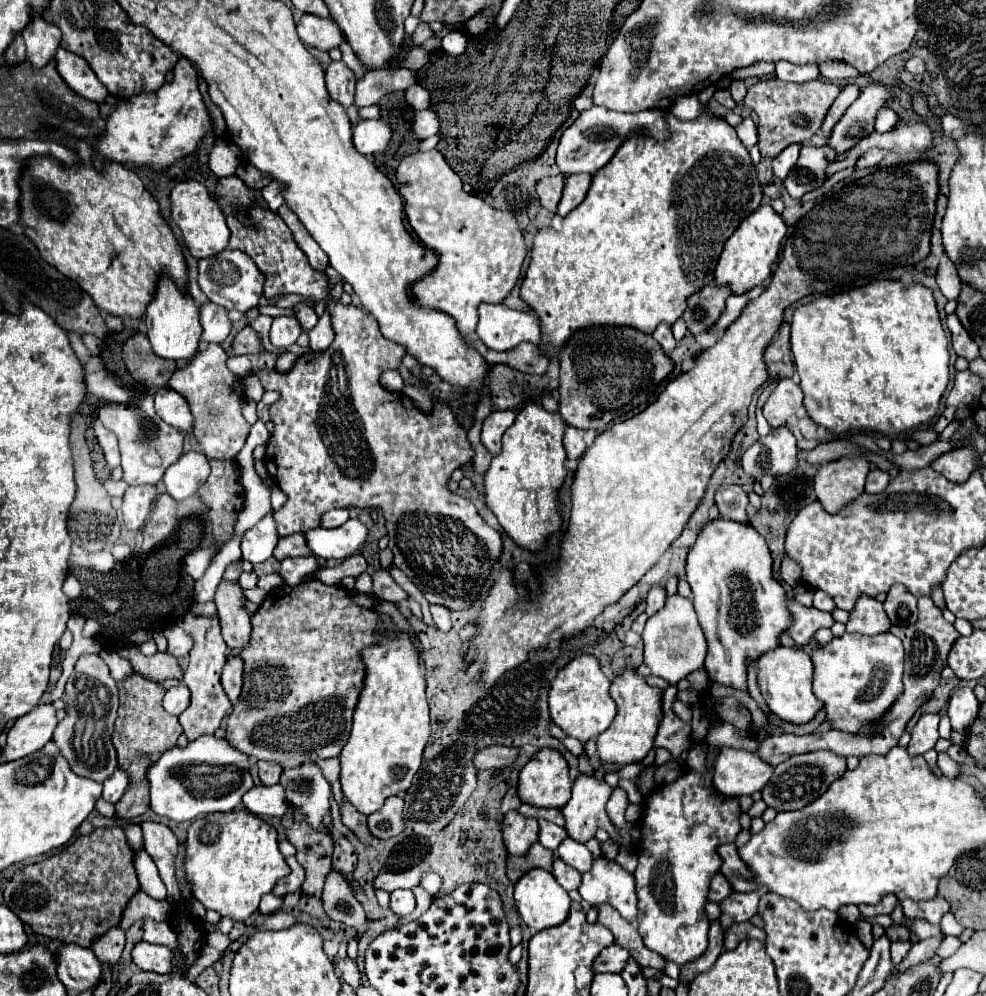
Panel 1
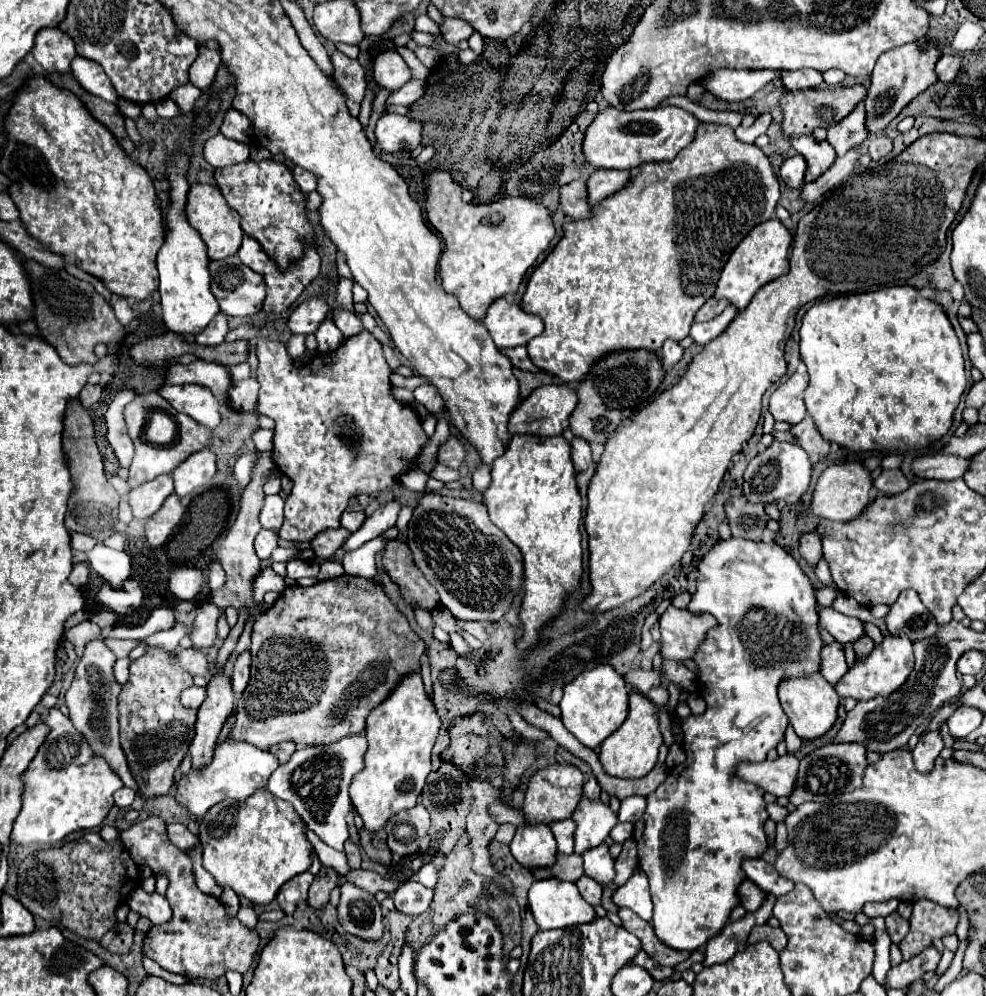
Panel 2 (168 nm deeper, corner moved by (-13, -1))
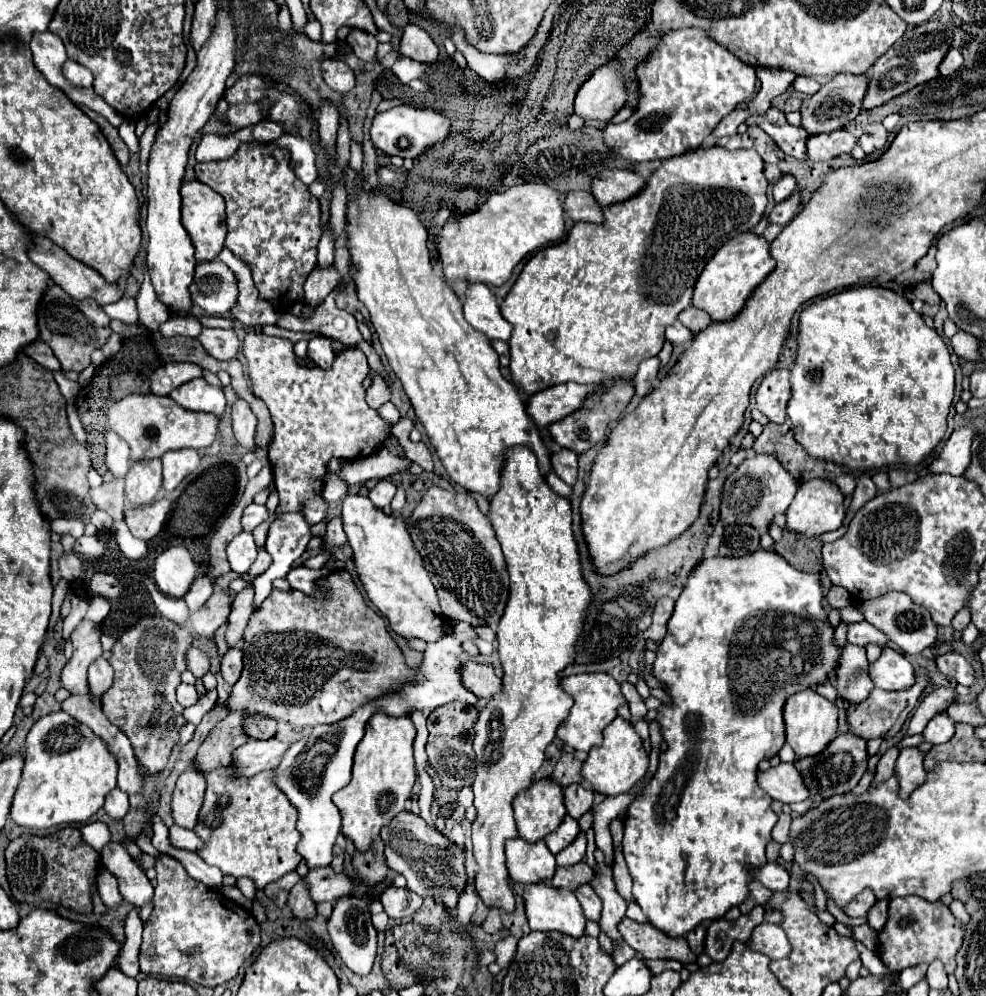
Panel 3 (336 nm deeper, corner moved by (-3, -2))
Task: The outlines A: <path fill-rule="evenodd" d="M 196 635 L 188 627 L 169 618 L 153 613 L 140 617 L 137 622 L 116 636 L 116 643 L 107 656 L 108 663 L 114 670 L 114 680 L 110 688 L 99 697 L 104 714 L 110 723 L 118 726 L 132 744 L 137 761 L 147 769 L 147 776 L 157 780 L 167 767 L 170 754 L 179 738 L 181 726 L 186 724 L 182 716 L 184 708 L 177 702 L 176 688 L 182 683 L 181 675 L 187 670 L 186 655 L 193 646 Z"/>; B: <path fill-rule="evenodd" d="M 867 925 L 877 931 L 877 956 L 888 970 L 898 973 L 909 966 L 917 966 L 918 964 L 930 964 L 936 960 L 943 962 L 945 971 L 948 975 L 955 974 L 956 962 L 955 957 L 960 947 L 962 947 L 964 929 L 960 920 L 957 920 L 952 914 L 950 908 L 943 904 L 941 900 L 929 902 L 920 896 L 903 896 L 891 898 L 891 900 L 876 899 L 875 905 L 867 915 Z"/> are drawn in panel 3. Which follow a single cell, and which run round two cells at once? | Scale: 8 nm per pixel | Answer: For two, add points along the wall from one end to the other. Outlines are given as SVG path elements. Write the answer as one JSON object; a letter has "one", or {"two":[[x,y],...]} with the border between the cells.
{"A":"one","B":{"two":[[889,901],[887,903],[885,923],[877,931]]}}

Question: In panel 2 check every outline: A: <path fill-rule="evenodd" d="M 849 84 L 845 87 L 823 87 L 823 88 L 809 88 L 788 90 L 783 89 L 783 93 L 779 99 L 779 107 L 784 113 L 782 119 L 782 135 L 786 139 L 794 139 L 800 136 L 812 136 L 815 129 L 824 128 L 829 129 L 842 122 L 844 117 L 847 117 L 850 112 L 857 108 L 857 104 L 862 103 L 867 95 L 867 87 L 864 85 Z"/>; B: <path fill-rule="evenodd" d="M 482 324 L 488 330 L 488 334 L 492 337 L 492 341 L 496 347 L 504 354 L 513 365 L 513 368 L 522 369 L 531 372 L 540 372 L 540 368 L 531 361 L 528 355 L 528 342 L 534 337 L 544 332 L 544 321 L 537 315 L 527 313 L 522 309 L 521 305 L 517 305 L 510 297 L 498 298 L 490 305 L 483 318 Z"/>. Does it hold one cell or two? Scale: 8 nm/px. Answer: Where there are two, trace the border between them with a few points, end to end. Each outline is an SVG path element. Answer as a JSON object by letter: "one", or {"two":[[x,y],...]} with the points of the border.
{"A":"one","B":{"two":[[526,346],[522,344],[499,349]]}}

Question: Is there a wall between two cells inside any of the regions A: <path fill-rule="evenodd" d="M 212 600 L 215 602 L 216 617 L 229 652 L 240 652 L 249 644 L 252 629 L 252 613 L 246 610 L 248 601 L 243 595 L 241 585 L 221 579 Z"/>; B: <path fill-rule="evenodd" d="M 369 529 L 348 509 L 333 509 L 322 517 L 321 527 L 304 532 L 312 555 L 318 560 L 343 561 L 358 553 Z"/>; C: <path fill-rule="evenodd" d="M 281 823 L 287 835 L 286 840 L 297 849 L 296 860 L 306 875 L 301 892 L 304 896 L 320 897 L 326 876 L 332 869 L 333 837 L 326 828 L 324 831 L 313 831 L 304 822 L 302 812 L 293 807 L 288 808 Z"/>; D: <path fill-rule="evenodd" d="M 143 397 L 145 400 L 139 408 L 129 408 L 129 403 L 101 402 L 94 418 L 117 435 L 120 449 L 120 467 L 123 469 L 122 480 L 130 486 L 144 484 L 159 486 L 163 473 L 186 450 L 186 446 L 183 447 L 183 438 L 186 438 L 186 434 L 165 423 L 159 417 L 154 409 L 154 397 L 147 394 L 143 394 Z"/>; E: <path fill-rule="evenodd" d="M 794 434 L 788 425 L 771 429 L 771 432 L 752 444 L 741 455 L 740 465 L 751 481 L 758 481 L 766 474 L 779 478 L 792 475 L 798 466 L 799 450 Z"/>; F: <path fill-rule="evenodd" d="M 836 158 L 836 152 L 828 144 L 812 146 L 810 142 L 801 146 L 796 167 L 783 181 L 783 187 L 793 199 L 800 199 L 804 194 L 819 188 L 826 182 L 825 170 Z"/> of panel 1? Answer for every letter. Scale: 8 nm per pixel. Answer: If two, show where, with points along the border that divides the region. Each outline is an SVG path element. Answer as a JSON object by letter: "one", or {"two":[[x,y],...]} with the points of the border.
{"A":"one","B":{"two":[[351,514],[348,519],[336,527],[321,527]]},"C":"one","D":"one","E":"one","F":"one"}

